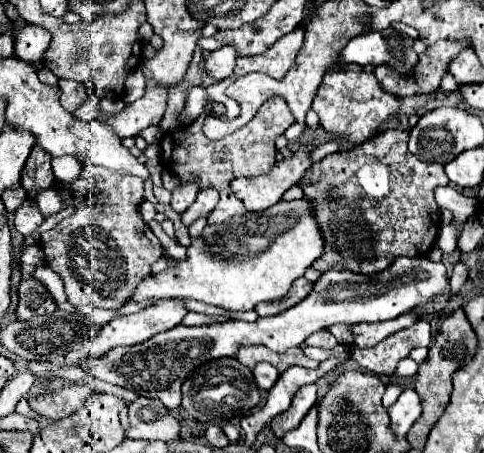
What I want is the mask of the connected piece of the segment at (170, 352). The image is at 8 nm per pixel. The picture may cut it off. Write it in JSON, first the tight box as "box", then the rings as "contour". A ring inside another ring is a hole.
{"box":[85,256,449,412],"contour":[[[429,256],[397,258],[395,264],[377,276],[359,276],[349,270],[329,270],[313,284],[311,292],[295,306],[277,316],[257,318],[257,322],[227,320],[223,324],[209,326],[175,326],[165,334],[157,334],[141,346],[127,346],[111,350],[97,362],[85,362],[85,370],[97,380],[105,380],[123,388],[129,388],[145,398],[157,398],[163,406],[175,412],[181,406],[181,384],[189,372],[203,362],[233,356],[237,348],[247,344],[263,344],[273,352],[285,352],[287,348],[299,346],[305,338],[317,330],[329,328],[331,324],[359,324],[359,322],[381,322],[391,320],[407,310],[425,306],[427,302],[449,292],[449,278],[443,262],[435,262]]]}

